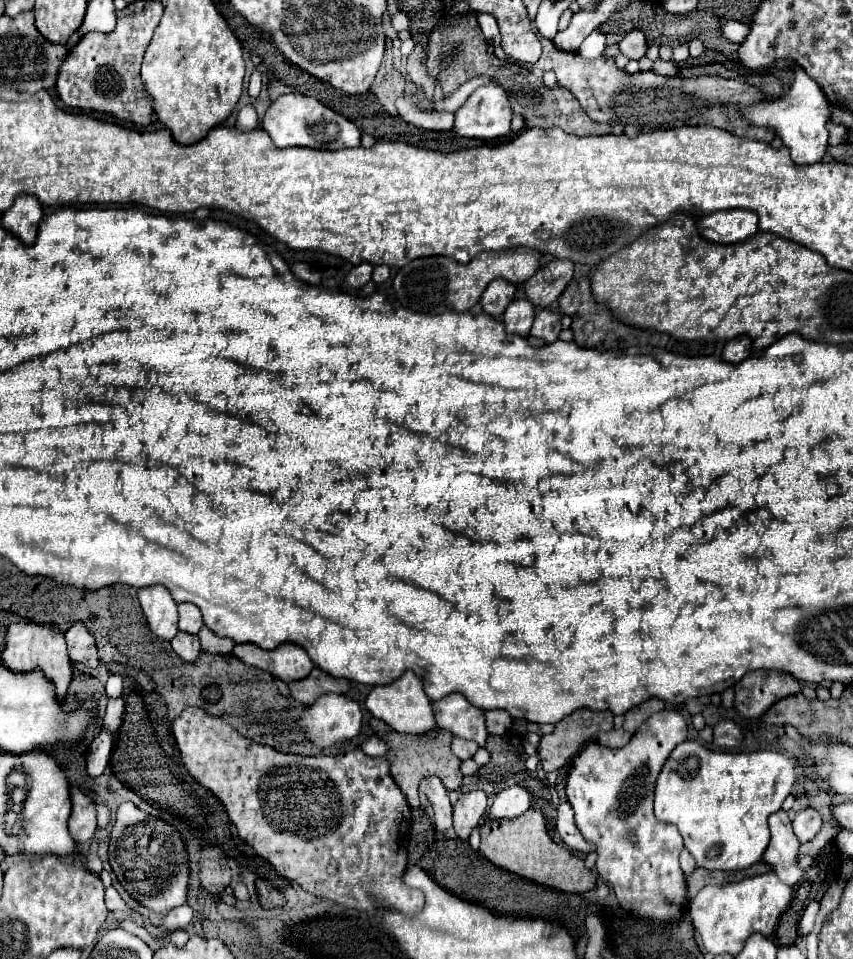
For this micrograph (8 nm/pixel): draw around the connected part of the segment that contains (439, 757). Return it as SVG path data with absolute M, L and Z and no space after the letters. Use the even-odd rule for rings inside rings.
M371 718L369 726L389 746L389 752L385 754L385 758L389 760L391 776L399 784L399 788L403 790L411 808L419 808L417 788L419 788L419 782L427 776L439 776L447 790L459 790L461 788L461 782L463 782L463 774L461 774L461 768L459 768L461 760L455 758L455 754L451 752L451 740L453 740L451 732L439 728L439 730L433 730L433 732L421 736L421 738L419 736L407 736L407 734L395 732L391 726L387 726L379 718Z

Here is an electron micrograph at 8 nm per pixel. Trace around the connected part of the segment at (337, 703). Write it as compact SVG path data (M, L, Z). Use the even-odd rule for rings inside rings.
M325 694L309 706L299 720L299 726L305 728L305 734L313 744L327 748L355 738L361 730L361 720L363 712L355 700L343 694Z

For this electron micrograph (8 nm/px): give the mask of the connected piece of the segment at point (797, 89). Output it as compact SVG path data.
M797 70L795 72L795 82L791 84L789 92L775 100L775 102L763 102L757 106L751 106L743 112L747 122L753 122L757 126L771 126L775 130L775 134L783 140L783 144L791 150L791 158L797 164L815 164L823 158L825 150L827 150L827 138L829 132L825 128L827 120L829 120L829 100L825 98L825 92L803 72Z

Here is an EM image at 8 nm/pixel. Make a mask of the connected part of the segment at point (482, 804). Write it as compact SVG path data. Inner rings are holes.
M467 792L461 794L453 806L453 828L461 840L467 840L471 830L479 824L481 816L487 812L487 794L485 792Z

